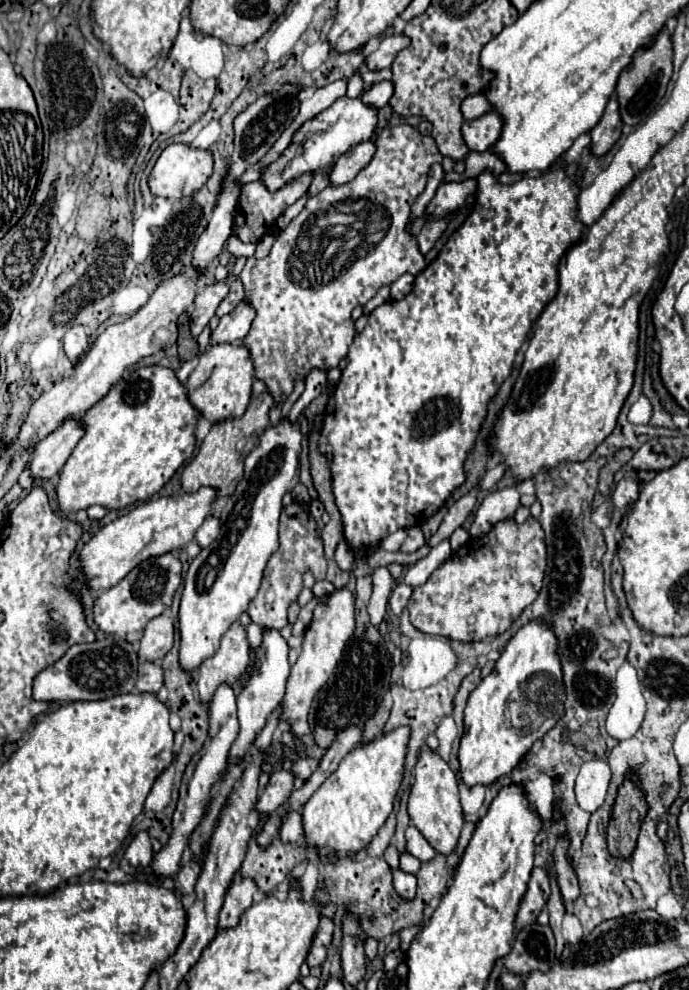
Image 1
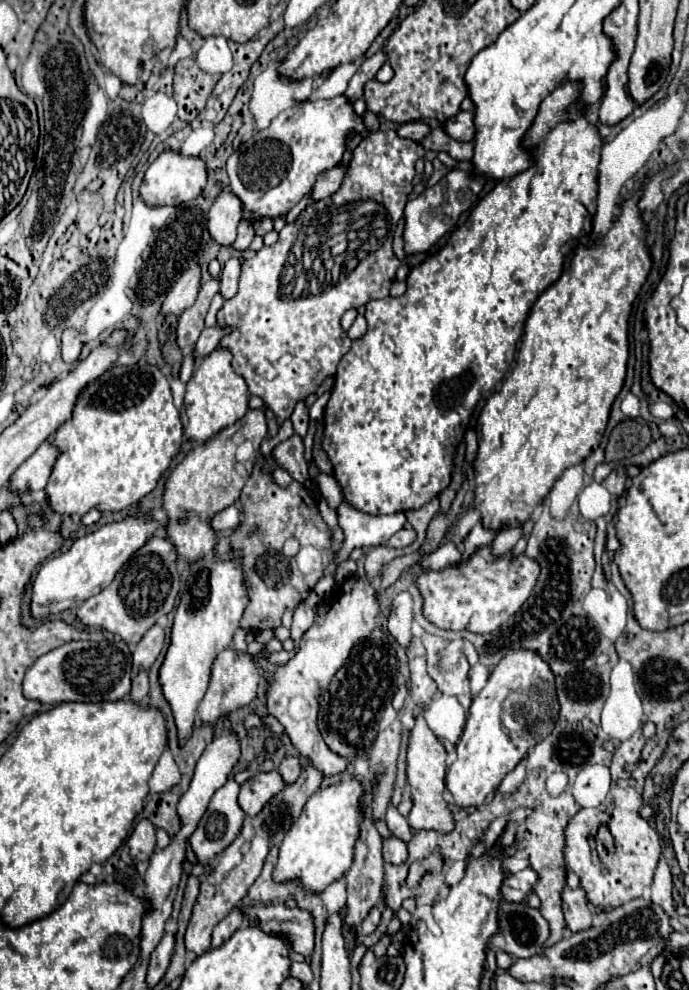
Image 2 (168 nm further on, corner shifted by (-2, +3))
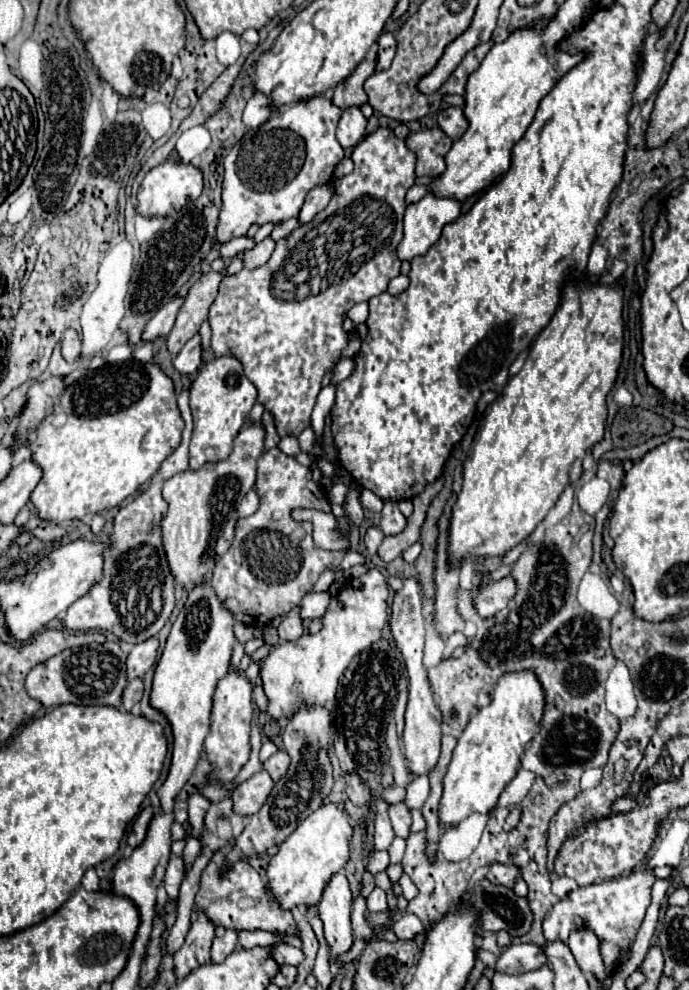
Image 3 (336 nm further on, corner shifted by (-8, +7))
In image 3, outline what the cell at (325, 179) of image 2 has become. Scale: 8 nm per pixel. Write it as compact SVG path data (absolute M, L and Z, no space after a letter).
M332 182L320 184L320 186L312 188L312 190L306 194L306 202L304 202L302 210L300 210L300 216L298 216L298 218L300 218L300 224L310 222L318 212L322 212L322 210L328 206L328 202L330 202L332 196L334 196Z

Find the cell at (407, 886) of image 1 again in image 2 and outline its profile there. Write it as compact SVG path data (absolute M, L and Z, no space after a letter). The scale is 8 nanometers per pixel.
M390 836L390 838L384 838L382 840L382 856L386 862L392 862L392 864L400 864L406 860L406 844L396 838L396 836Z

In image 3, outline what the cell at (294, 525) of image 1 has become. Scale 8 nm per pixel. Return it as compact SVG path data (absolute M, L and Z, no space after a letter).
M278 448L266 450L258 458L256 492L260 496L260 508L252 516L240 518L236 522L234 542L232 542L230 550L216 562L214 576L212 576L212 584L214 584L214 590L218 592L218 596L222 596L224 604L234 612L234 618L238 622L244 622L246 626L264 628L276 616L288 614L292 608L296 608L298 602L302 600L302 596L312 590L312 586L316 584L316 580L320 578L320 574L324 570L334 570L336 566L340 566L346 550L330 552L330 550L318 548L312 542L312 532L306 532L308 536L304 538L304 542L300 546L294 546L288 540L290 538L290 532L296 528L296 520L292 518L292 510L296 510L296 508L314 508L314 510L326 508L326 512L332 512L330 510L330 500L326 498L326 490L318 482L312 480L310 468L298 464L292 456L286 456Z

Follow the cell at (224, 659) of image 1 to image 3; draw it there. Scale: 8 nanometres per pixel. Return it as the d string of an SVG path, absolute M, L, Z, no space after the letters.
M230 668L228 674L218 682L212 698L212 714L210 714L210 734L204 742L206 758L214 764L214 776L218 778L214 786L206 786L200 794L212 802L218 802L226 796L222 784L238 776L240 768L248 762L250 756L250 722L252 722L252 690L254 684L246 678L240 668Z

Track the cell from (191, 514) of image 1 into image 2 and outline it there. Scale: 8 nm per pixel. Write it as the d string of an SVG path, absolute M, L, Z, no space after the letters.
M124 518L120 522L110 522L92 534L78 538L64 554L58 554L42 564L34 582L30 596L32 618L48 618L50 614L60 614L64 610L80 606L86 598L104 590L122 568L122 564L146 544L146 540L164 524L154 518Z

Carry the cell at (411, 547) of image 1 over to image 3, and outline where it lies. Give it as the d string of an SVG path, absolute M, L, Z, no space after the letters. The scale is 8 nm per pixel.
M386 502L384 504L380 528L382 528L384 536L396 536L406 528L406 518L400 514L396 502Z

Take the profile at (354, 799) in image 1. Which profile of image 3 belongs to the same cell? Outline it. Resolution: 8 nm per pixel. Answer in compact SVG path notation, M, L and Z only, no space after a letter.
M330 802L322 804L316 812L312 812L278 848L278 854L272 856L268 874L268 886L282 908L296 908L298 904L318 904L324 888L332 880L332 876L346 866L350 860L350 842L354 828L350 824L350 814L342 804Z

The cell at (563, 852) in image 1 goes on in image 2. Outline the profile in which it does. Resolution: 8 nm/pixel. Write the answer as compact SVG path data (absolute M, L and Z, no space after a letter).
M564 888L564 892L562 892L562 908L564 908L564 918L566 918L566 928L572 934L592 928L590 904L588 904L586 892L582 888L576 888L576 890Z

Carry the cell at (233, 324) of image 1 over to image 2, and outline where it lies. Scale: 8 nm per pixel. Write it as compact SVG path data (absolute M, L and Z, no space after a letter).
M204 328L198 342L194 344L194 360L200 362L204 356L208 356L218 344L220 344L220 338L230 332L230 330L220 330L220 328Z

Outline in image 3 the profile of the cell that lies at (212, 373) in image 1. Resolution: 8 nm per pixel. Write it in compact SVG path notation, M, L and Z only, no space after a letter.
M220 356L206 362L190 388L190 408L194 416L194 432L190 442L190 468L206 462L224 460L232 452L232 440L246 422L256 402L256 386L244 376L244 368L234 356Z

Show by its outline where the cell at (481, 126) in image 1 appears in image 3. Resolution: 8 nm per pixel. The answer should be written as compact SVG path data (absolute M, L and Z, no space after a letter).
M450 106L450 108L440 110L438 124L452 140L458 140L468 130L468 120L464 116L464 110L458 106Z

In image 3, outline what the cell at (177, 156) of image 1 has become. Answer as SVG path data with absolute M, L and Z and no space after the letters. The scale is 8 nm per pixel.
M164 162L152 168L146 178L140 184L138 190L138 214L142 216L166 216L172 210L180 210L186 204L194 202L202 194L204 182L202 172L194 164L182 164L182 162Z

